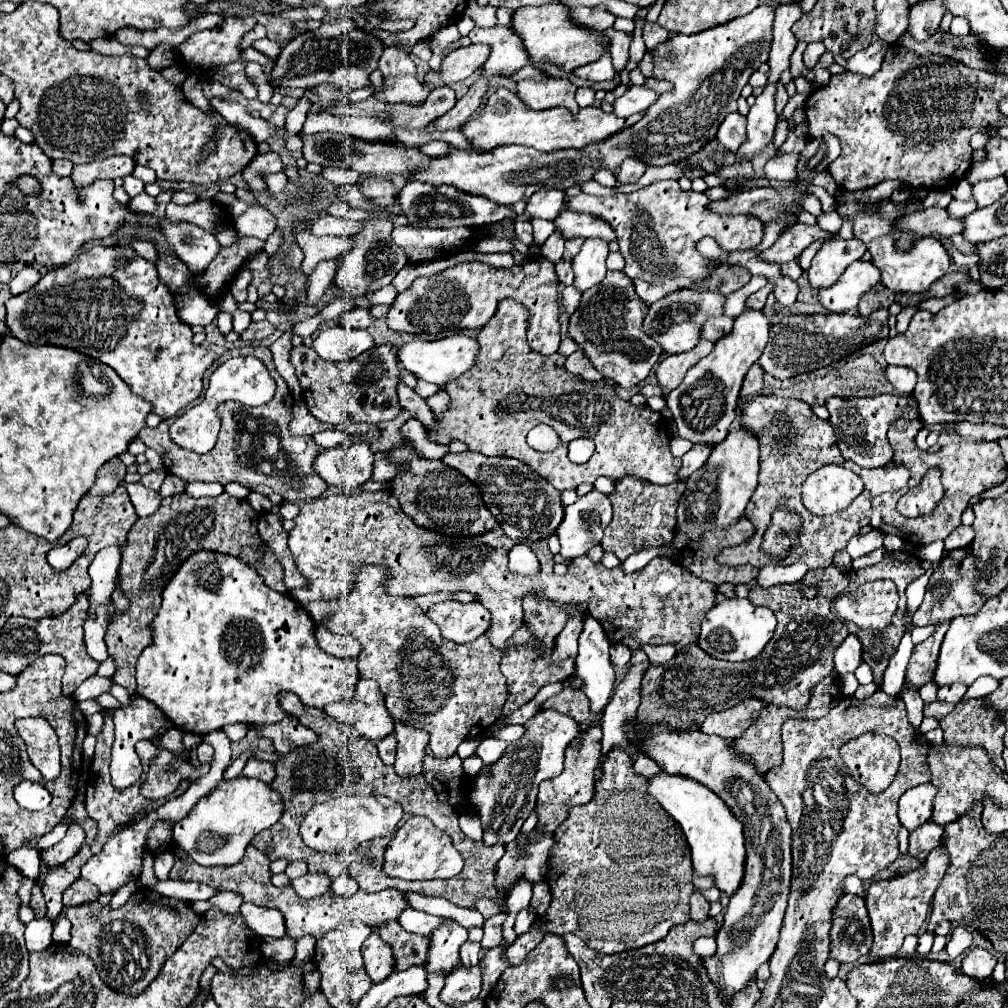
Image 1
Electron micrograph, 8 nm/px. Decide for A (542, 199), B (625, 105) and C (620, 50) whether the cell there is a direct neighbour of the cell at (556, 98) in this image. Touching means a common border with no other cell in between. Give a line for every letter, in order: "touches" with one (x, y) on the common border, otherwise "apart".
A: apart
B: apart
C: apart

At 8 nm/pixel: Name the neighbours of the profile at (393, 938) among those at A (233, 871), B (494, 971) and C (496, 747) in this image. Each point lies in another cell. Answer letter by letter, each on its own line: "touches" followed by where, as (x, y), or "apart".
A: touches (386, 921)
B: apart
C: apart

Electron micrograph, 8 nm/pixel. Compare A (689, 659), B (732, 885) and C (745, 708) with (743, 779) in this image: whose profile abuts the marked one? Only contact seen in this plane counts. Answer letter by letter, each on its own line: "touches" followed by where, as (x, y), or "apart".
A: touches (669, 728)
B: touches (727, 807)
C: touches (715, 734)

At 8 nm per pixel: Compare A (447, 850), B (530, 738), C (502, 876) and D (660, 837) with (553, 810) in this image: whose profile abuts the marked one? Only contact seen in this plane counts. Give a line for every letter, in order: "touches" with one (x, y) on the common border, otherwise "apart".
A: apart
B: touches (560, 771)
C: touches (543, 832)
D: touches (577, 806)

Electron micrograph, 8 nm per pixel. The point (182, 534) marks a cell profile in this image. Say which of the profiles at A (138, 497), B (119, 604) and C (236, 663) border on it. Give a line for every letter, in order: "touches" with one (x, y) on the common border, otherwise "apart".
A: touches (152, 513)
B: touches (126, 598)
C: touches (161, 602)

